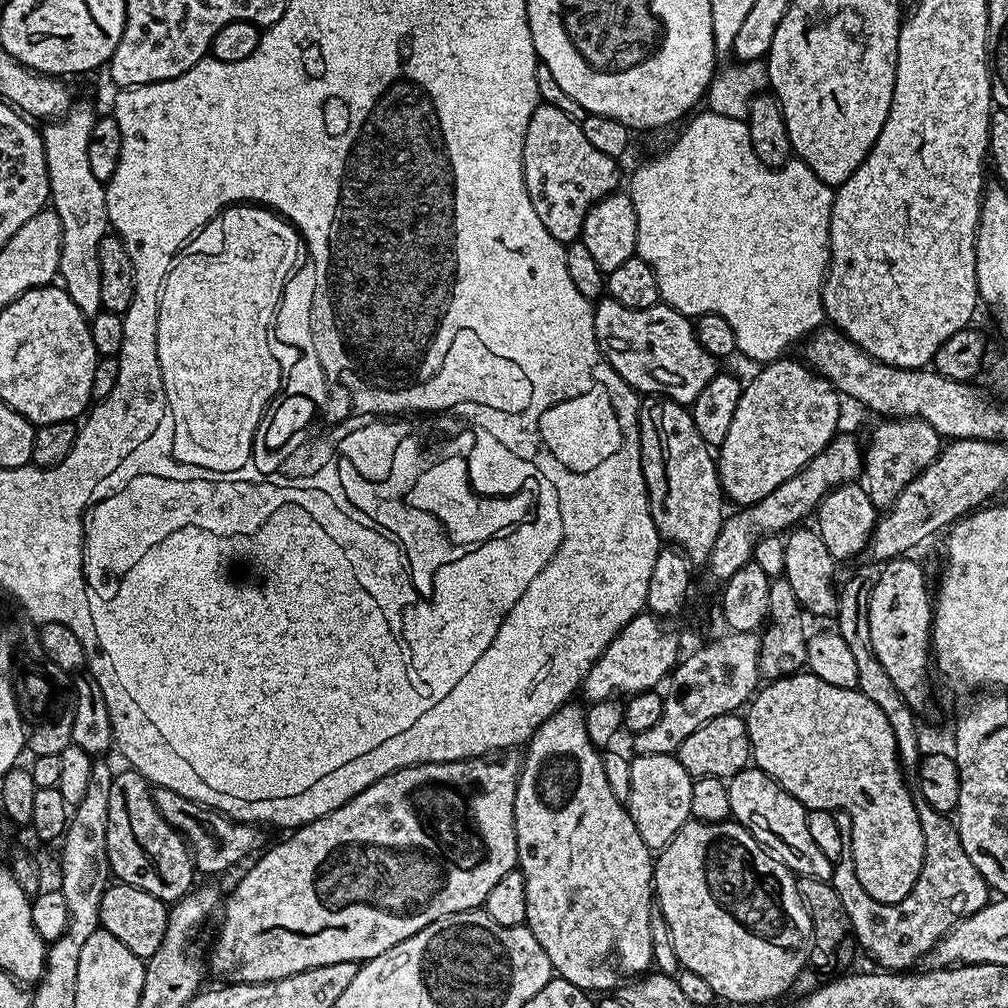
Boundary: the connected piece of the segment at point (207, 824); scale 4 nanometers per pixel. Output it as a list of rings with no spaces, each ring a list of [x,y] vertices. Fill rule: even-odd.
[[[153,787],[152,797],[158,806],[158,814],[162,814],[162,818],[166,818],[166,822],[170,822],[170,826],[174,826],[177,834],[187,842],[197,873],[204,875],[205,872],[208,876],[216,876],[235,864],[243,865],[265,847],[265,829],[259,824],[243,824],[241,820],[231,820],[223,812],[199,804],[194,798],[182,798],[182,794],[174,790]]]

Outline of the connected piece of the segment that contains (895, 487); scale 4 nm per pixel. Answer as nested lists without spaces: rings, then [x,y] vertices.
[[[884,418],[879,423],[880,425],[873,430],[868,444],[866,440],[866,447],[862,452],[862,487],[866,490],[870,502],[876,509],[887,510],[902,494],[902,490],[906,490],[906,486],[911,480],[918,474],[922,474],[922,470],[926,470],[926,466],[930,466],[930,462],[934,462],[934,458],[940,453],[942,438],[936,433],[934,426],[930,426],[921,420]]]

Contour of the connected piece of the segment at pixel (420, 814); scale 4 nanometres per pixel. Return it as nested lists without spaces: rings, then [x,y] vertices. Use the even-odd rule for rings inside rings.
[[[500,750],[495,754],[489,754],[481,756],[474,760],[451,760],[448,764],[413,764],[410,768],[399,768],[397,772],[393,772],[391,776],[383,776],[378,782],[374,782],[366,790],[362,790],[356,795],[350,802],[346,802],[338,810],[334,810],[329,816],[323,816],[318,818],[312,824],[304,824],[301,828],[295,829],[291,834],[285,838],[281,844],[276,844],[265,847],[263,851],[259,853],[247,865],[248,873],[241,878],[236,884],[236,889],[232,893],[227,893],[226,899],[222,904],[222,915],[219,917],[220,929],[216,932],[216,945],[212,948],[212,964],[210,960],[210,968],[217,972],[221,976],[221,981],[230,984],[257,984],[258,982],[274,982],[278,978],[290,978],[290,974],[298,974],[302,970],[307,968],[313,968],[314,966],[326,966],[327,964],[333,964],[334,962],[350,962],[355,960],[357,962],[363,962],[365,960],[373,960],[378,958],[378,954],[386,954],[386,950],[390,950],[390,946],[398,946],[398,942],[402,942],[406,938],[410,938],[414,934],[418,934],[418,930],[422,930],[426,926],[430,926],[430,922],[438,922],[438,918],[442,918],[446,914],[454,914],[455,912],[471,912],[479,909],[485,898],[490,894],[490,890],[494,890],[494,886],[498,882],[498,878],[502,878],[507,872],[513,871],[517,867],[516,851],[518,850],[518,842],[516,841],[516,823],[514,822],[514,794],[516,793],[516,783],[520,777],[520,761],[522,759],[521,753],[516,750]],[[448,796],[454,803],[460,807],[461,812],[464,814],[464,820],[468,823],[468,832],[472,837],[468,836],[456,836],[456,832],[452,828],[444,828],[440,832],[440,836],[435,836],[432,833],[432,828],[428,824],[436,824],[440,820],[440,816],[444,816],[448,812]]]

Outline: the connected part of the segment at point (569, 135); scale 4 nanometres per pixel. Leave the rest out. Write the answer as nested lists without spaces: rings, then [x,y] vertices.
[[[541,103],[530,114],[524,139],[524,181],[534,206],[534,214],[542,218],[542,226],[559,244],[565,246],[580,240],[580,231],[586,214],[603,196],[617,191],[620,168],[617,157],[602,154],[590,146],[578,122],[571,120],[562,110]]]

